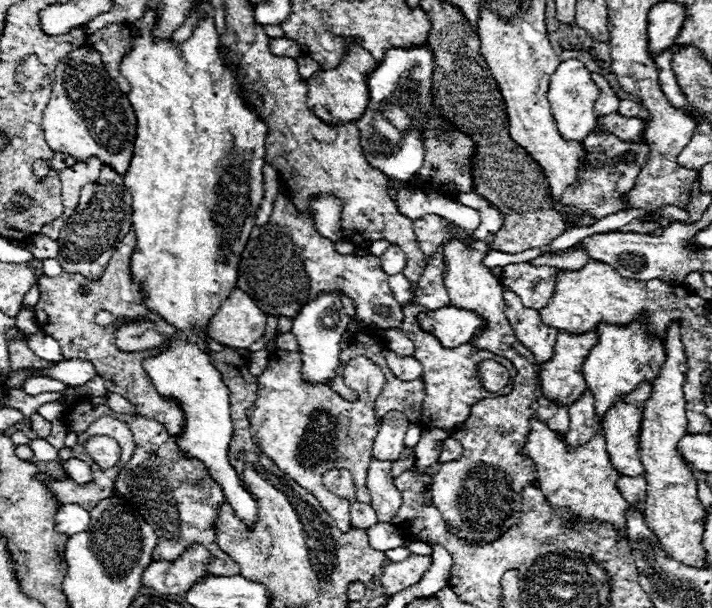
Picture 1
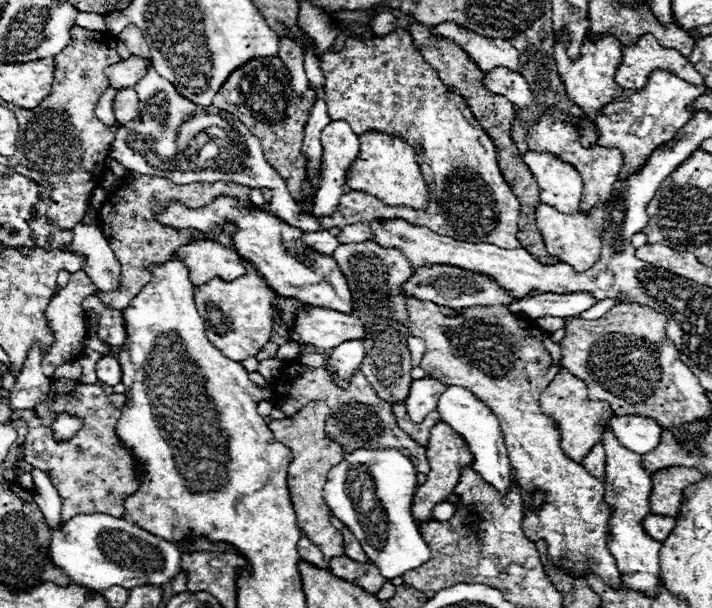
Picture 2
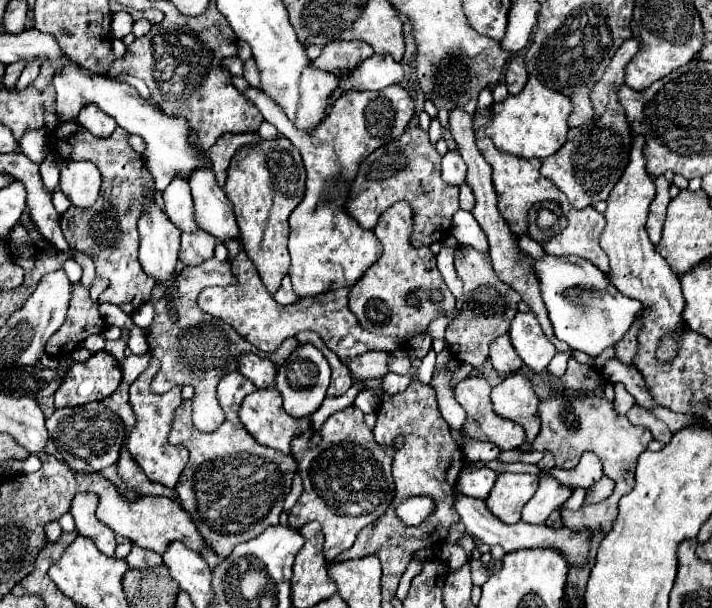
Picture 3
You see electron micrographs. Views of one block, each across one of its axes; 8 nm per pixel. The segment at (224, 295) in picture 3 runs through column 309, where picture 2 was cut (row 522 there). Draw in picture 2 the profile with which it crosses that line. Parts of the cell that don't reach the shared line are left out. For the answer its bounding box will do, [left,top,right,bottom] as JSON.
[268,402,344,562]

